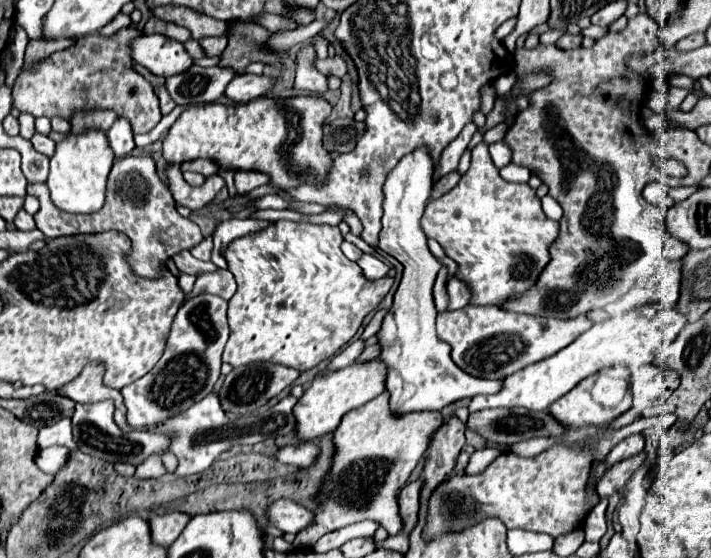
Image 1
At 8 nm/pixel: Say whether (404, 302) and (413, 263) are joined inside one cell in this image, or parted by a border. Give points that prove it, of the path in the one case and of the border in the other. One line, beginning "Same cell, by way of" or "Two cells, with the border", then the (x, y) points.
Same cell, by way of (412, 283)

